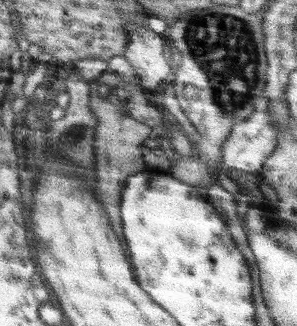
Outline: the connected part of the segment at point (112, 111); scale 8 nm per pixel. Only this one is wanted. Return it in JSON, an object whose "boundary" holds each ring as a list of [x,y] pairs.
{"boundary":[[[106,69],[102,76],[94,81],[89,81],[88,85],[91,83],[99,84],[108,84],[110,87],[115,89],[116,91],[113,92],[113,95],[107,95],[105,97],[99,96],[91,96],[89,95],[89,108],[93,110],[93,113],[97,116],[97,127],[95,127],[95,136],[94,141],[94,151],[95,151],[95,170],[97,171],[97,184],[96,184],[96,191],[97,195],[99,195],[99,203],[104,208],[106,215],[108,216],[110,227],[113,229],[116,237],[119,239],[121,246],[126,250],[126,242],[124,237],[124,231],[122,229],[122,218],[120,217],[120,203],[121,203],[121,195],[123,193],[123,189],[125,189],[126,181],[131,177],[131,175],[135,175],[135,173],[139,173],[146,169],[142,152],[145,149],[143,145],[143,141],[149,137],[149,134],[153,133],[153,128],[137,121],[135,119],[131,119],[127,113],[125,113],[124,104],[119,100],[117,103],[113,104],[109,97],[120,97],[121,95],[121,87],[125,84],[125,81],[121,81],[121,77],[119,77],[119,73],[114,73],[111,69]]]}

